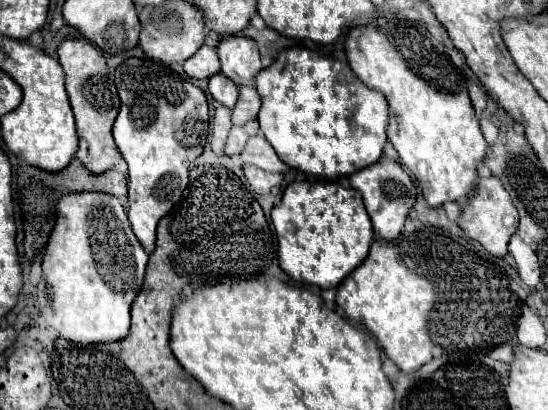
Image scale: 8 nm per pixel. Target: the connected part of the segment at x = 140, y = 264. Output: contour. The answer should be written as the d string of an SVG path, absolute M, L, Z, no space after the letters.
M83 191L67 193L59 199L59 215L43 253L43 275L37 285L41 325L63 335L67 341L89 345L119 341L129 333L129 311L135 295L143 287L149 255L133 235L125 203L109 193Z

